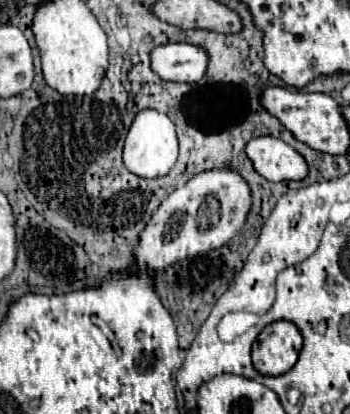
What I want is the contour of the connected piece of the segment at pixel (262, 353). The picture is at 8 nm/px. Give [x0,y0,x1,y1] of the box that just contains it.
[253,322,303,376]

